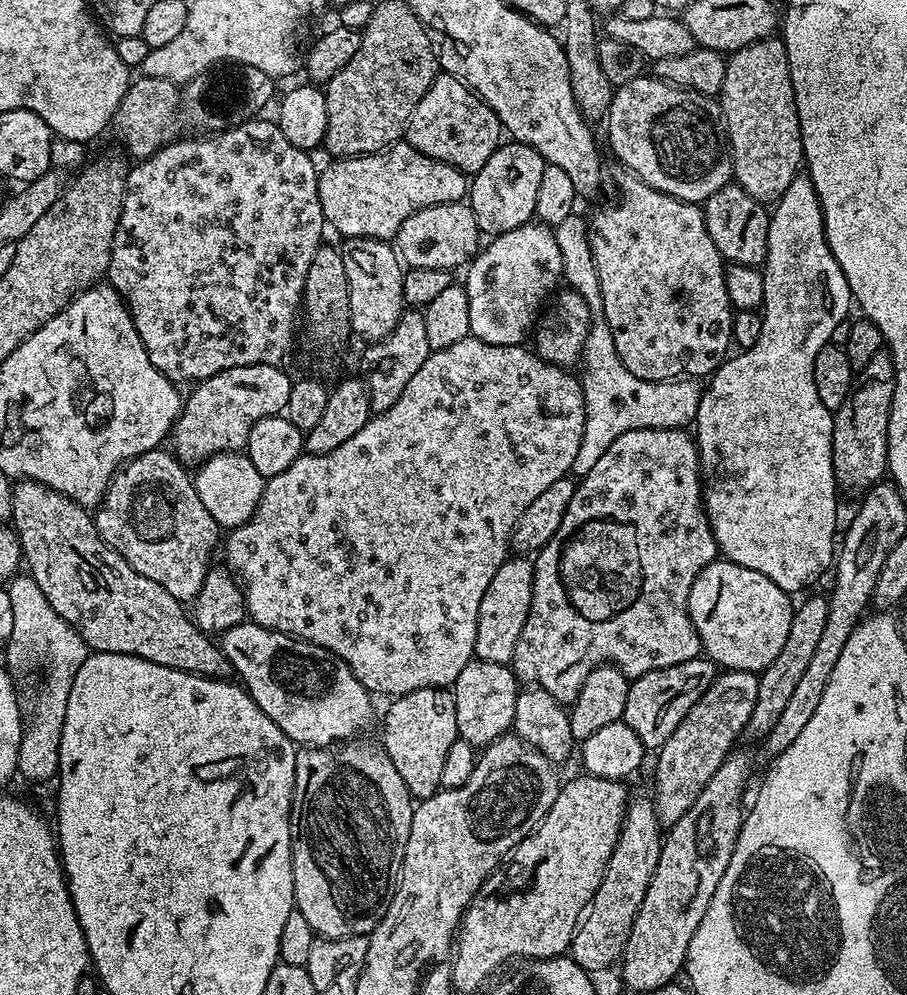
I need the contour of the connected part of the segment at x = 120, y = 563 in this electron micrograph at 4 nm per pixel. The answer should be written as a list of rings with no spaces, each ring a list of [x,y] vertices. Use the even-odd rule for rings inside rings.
[[[22,480],[12,485],[12,519],[14,531],[20,538],[22,560],[27,571],[38,582],[46,602],[54,606],[54,612],[79,634],[92,652],[113,652],[146,658],[146,662],[158,662],[158,666],[170,666],[174,670],[195,672],[198,676],[224,678],[230,665],[219,643],[209,633],[200,631],[195,619],[184,613],[185,605],[166,594],[158,582],[150,582],[138,574],[114,549],[100,537],[93,513],[81,508],[78,502],[66,498],[58,490],[33,480]]]

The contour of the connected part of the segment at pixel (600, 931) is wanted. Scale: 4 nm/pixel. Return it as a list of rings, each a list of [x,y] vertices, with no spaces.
[[[633,799],[624,813],[620,841],[614,846],[614,854],[610,854],[604,881],[598,886],[594,898],[588,903],[588,911],[572,935],[570,955],[584,972],[597,974],[612,963],[613,967],[623,957],[626,938],[638,914],[638,906],[642,906],[642,898],[646,898],[650,878],[658,866],[661,843],[662,826],[656,817],[655,803],[651,799]]]

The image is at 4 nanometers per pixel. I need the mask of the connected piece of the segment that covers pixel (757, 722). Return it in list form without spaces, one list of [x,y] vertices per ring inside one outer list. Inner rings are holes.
[[[823,595],[821,597],[812,596],[809,600],[802,601],[793,611],[790,635],[787,636],[778,658],[774,658],[774,662],[770,662],[770,666],[766,666],[766,670],[759,673],[758,702],[754,702],[754,711],[750,714],[750,722],[746,722],[744,727],[743,739],[745,741],[763,741],[770,734],[770,730],[774,730],[774,722],[778,722],[778,714],[782,714],[786,702],[790,702],[790,697],[792,697],[794,689],[798,687],[802,673],[806,670],[806,665],[810,663],[810,658],[813,657],[814,650],[818,647],[827,617],[828,602]]]

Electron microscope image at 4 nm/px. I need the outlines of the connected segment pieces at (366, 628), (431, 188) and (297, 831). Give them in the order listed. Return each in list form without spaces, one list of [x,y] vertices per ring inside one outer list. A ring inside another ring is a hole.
[[[470,334],[462,342],[454,342],[454,346],[446,346],[446,350],[438,350],[428,356],[426,362],[422,362],[422,370],[418,370],[418,374],[414,374],[414,378],[410,378],[406,390],[402,390],[402,398],[398,398],[398,402],[394,402],[394,406],[390,406],[390,410],[375,413],[368,419],[366,426],[362,426],[362,430],[358,430],[358,434],[354,434],[354,438],[342,442],[342,446],[330,450],[324,456],[301,454],[282,474],[267,477],[262,490],[262,498],[258,502],[252,517],[242,526],[231,529],[222,544],[222,552],[224,548],[224,556],[229,560],[227,563],[230,565],[231,571],[242,581],[244,607],[251,623],[269,628],[275,632],[281,632],[287,636],[294,636],[297,640],[305,640],[311,644],[322,646],[328,652],[342,658],[342,662],[346,662],[346,666],[350,666],[350,670],[354,670],[358,682],[362,682],[364,689],[373,694],[381,692],[382,695],[388,696],[387,698],[395,698],[423,688],[448,688],[455,685],[458,674],[462,674],[462,670],[466,670],[466,666],[476,655],[474,638],[478,634],[478,606],[482,606],[482,594],[486,594],[486,586],[490,586],[494,574],[498,574],[498,570],[503,566],[504,561],[509,559],[512,531],[516,528],[518,518],[522,518],[526,506],[530,506],[530,502],[534,502],[534,498],[546,494],[546,490],[550,486],[554,486],[554,482],[565,479],[572,472],[572,463],[578,454],[578,446],[584,429],[584,389],[581,381],[577,377],[575,380],[571,376],[572,374],[567,368],[560,368],[556,364],[548,364],[540,356],[537,356],[531,347],[519,344],[494,346],[490,342],[482,342],[479,338]]]
[[[397,142],[383,148],[381,152],[369,152],[366,156],[346,156],[336,158],[331,161],[332,165],[328,169],[320,172],[320,181],[318,182],[318,198],[322,202],[322,214],[325,221],[336,232],[341,232],[341,237],[351,238],[354,236],[365,236],[366,238],[374,238],[375,240],[391,241],[398,234],[398,230],[402,226],[402,222],[406,222],[406,218],[410,218],[410,214],[414,214],[418,210],[422,210],[426,206],[434,206],[435,204],[459,204],[468,195],[470,187],[469,177],[462,170],[458,170],[454,166],[450,166],[441,160],[430,158],[426,154],[422,154],[412,144],[407,142]]]
[[[344,742],[335,750],[301,747],[294,766],[292,877],[295,911],[310,922],[317,937],[325,940],[368,936],[380,925],[400,882],[400,867],[410,838],[414,797],[408,793],[406,782],[402,782],[402,774],[394,770],[394,762],[390,762],[379,743],[356,743]]]

